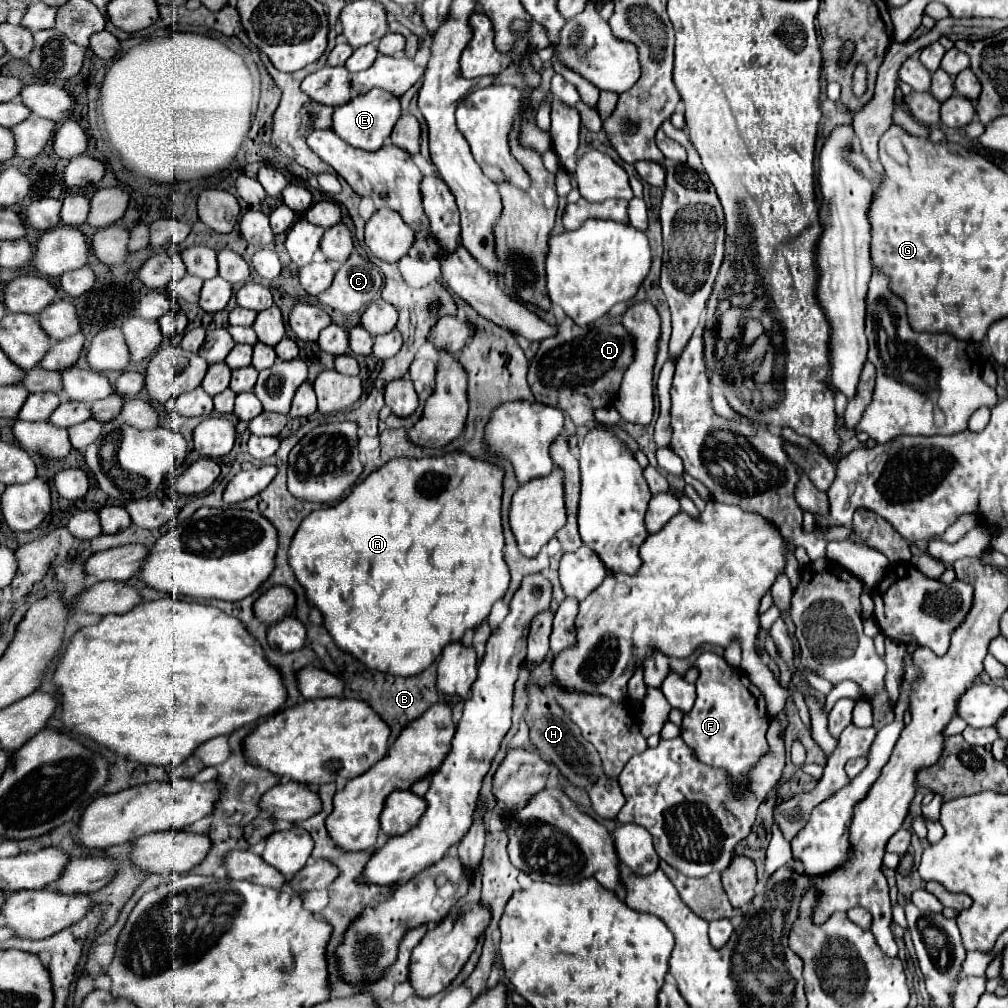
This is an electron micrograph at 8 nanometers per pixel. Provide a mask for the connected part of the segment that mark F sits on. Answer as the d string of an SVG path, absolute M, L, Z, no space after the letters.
M703 652L693 666L699 670L699 678L695 682L697 700L695 706L683 716L681 738L687 746L691 746L699 762L725 770L731 780L733 794L741 796L749 786L749 770L769 752L769 744L765 740L769 728L765 698L755 686L751 686L751 680L743 674L743 670L727 664L723 656Z

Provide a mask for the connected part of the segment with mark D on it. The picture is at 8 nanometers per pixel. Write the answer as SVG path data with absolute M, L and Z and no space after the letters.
M565 316L559 324L559 334L555 334L555 338L545 338L539 344L527 380L537 402L559 406L569 414L575 426L585 426L585 420L593 420L597 408L609 408L615 404L621 378L633 362L633 354L633 338L621 322L605 318L591 326L577 326Z

